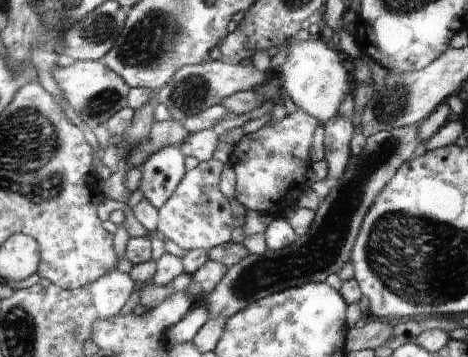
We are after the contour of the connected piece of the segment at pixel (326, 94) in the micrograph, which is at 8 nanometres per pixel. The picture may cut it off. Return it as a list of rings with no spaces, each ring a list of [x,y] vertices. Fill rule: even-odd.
[[[321,36],[311,37],[309,40],[297,41],[289,48],[287,60],[275,72],[281,79],[281,88],[291,97],[291,100],[302,112],[308,113],[323,124],[336,116],[341,100],[345,98],[349,89],[349,74],[341,64],[339,56],[323,46]]]

